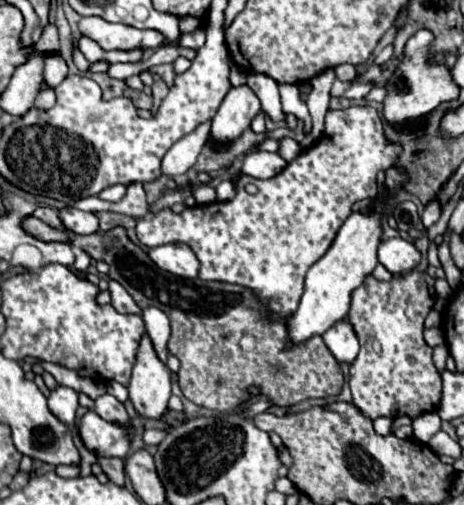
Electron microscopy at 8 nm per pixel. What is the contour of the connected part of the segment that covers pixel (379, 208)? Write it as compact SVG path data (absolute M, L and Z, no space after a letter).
M391 166L389 170L385 170L383 196L375 198L367 212L359 212L359 210L353 212L339 228L339 232L337 232L331 248L325 252L325 256L309 268L307 278L305 278L305 292L299 302L299 308L291 316L291 322L287 322L289 336L293 342L297 342L297 344L305 342L307 338L311 338L315 334L323 334L337 320L347 318L353 290L357 286L361 286L361 282L365 282L365 278L369 274L373 274L375 266L379 264L377 248L379 248L381 236L383 236L383 228L381 228L383 210L387 204L391 204L395 200L397 192L401 188L405 188L405 184L409 180L411 180L409 174L399 166Z

